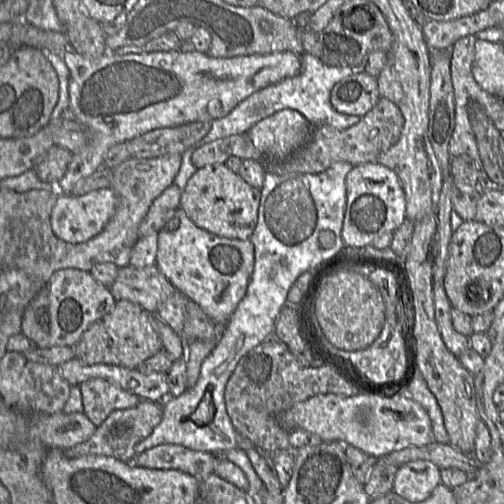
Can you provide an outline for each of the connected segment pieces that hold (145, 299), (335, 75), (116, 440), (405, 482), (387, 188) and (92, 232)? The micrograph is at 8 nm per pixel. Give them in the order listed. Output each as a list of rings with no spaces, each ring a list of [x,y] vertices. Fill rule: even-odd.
[[[155,264],[120,267],[109,288],[116,301],[134,302],[150,314],[157,313],[161,305],[177,291]]]
[[[307,52],[300,55],[300,57],[301,71],[298,75],[256,91],[253,95],[240,102],[228,115],[212,121],[208,134],[181,155],[181,165],[173,184],[183,189],[189,178],[198,169],[194,166],[191,159],[195,149],[218,139],[247,133],[256,123],[283,109],[293,109],[300,112],[314,127],[330,125],[337,130],[346,130],[358,123],[361,117],[341,114],[333,108],[330,102],[330,94],[333,87],[341,80],[353,75],[357,69],[328,66],[318,57]]]
[[[140,400],[135,407],[111,412],[88,440],[63,450],[63,453],[70,458],[97,455],[109,456],[122,462],[133,463],[135,447],[153,432],[161,422],[162,416],[163,402]]]
[[[415,460],[401,465],[394,479],[393,491],[411,503],[430,497],[441,483],[441,469],[428,460]]]
[[[367,162],[354,166],[345,178],[346,209],[341,237],[345,246],[370,245],[387,231],[395,231],[406,219],[406,199],[397,174],[378,163]]]
[[[100,188],[83,195],[59,194],[51,212],[51,227],[54,234],[70,243],[82,243],[95,237],[105,227],[117,206],[115,191]]]

